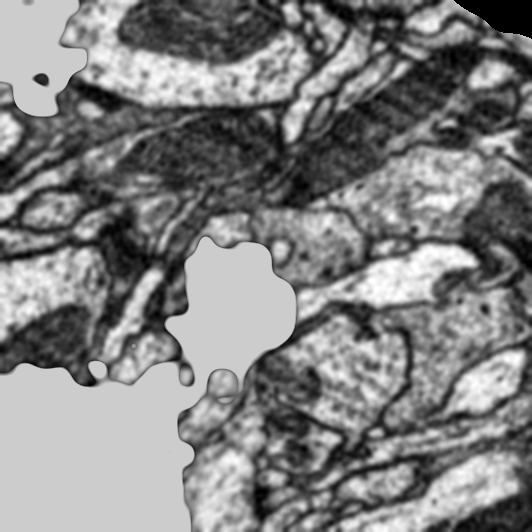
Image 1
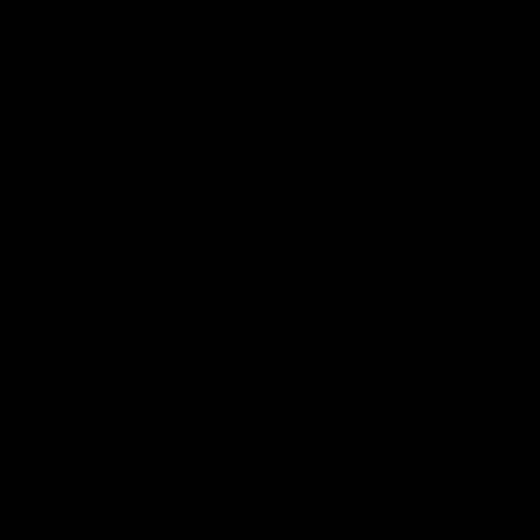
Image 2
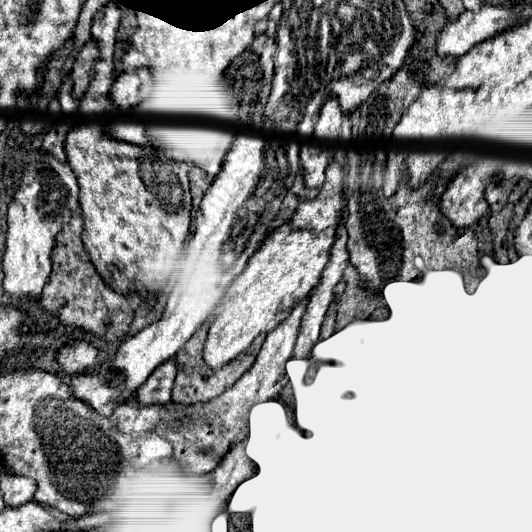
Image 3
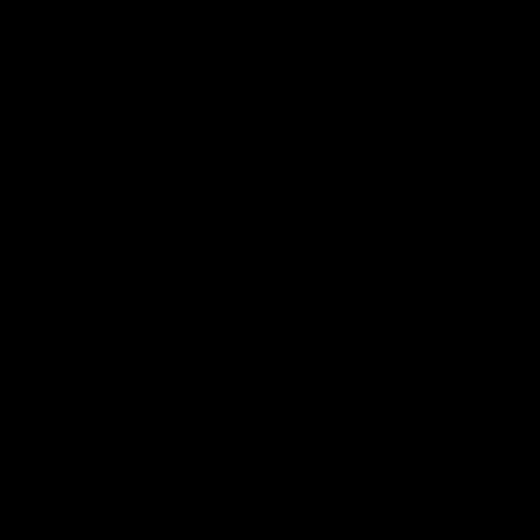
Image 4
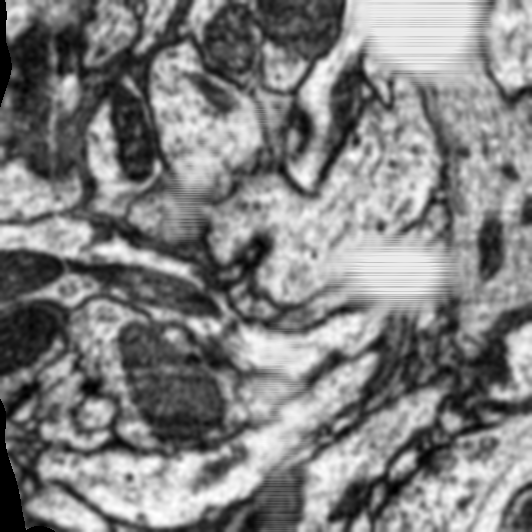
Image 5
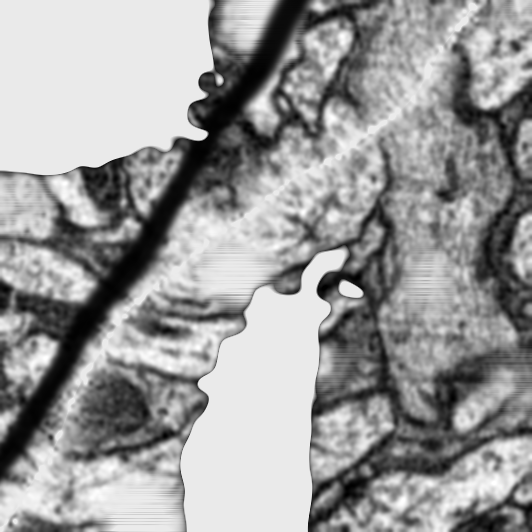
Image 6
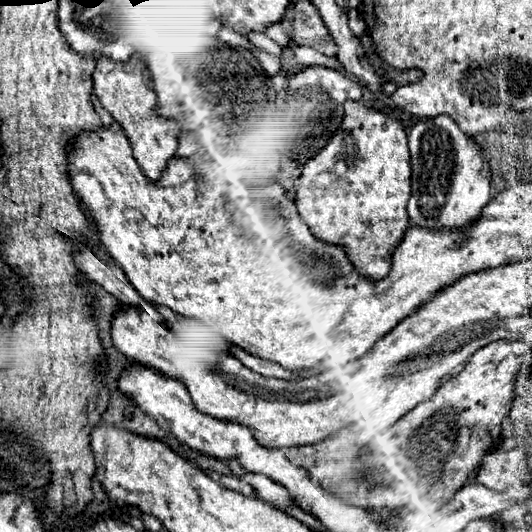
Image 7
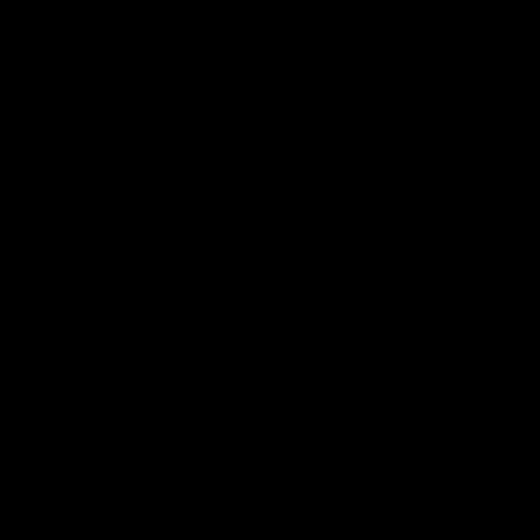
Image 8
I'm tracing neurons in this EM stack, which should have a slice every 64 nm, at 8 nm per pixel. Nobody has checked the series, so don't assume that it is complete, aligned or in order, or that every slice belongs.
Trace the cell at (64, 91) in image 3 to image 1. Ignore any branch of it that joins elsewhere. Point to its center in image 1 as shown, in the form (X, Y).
(320, 500)

